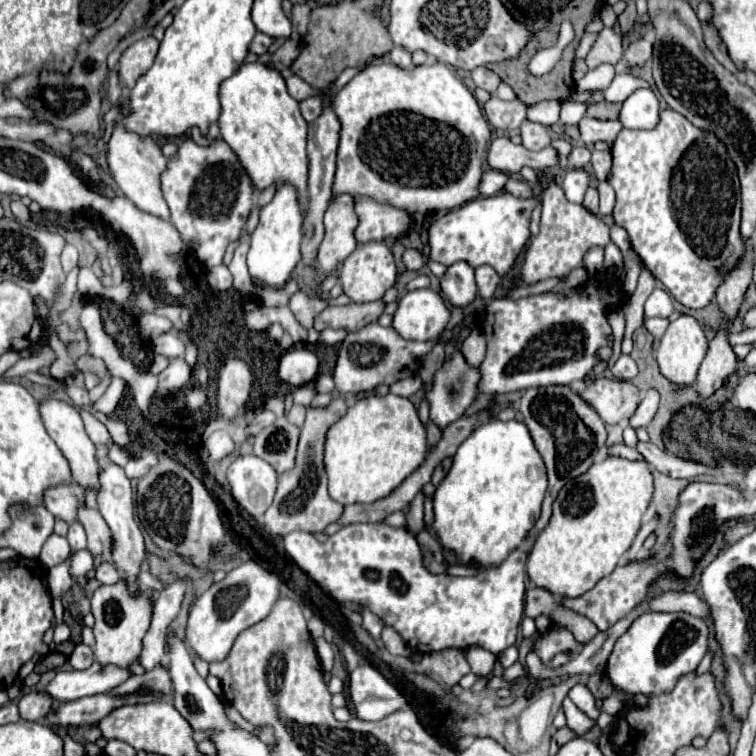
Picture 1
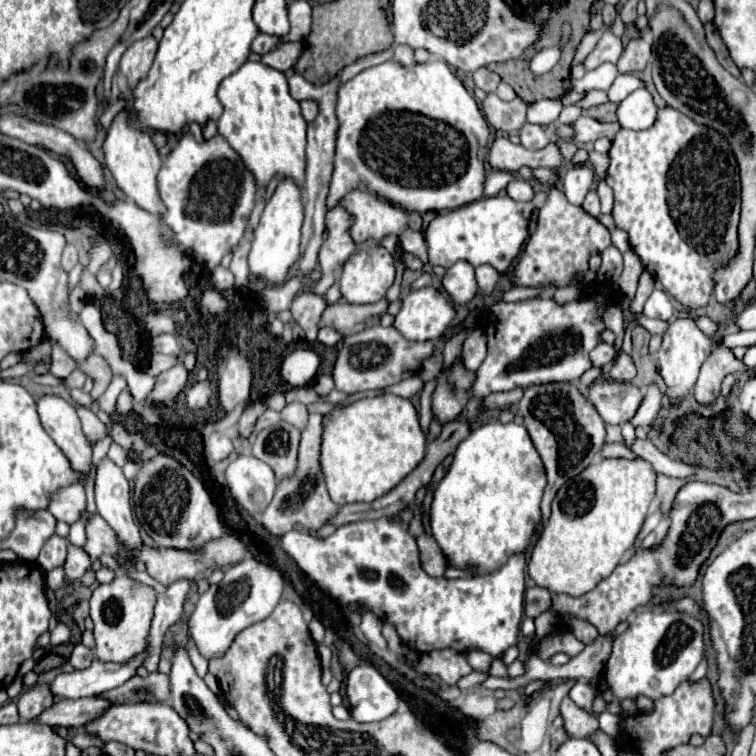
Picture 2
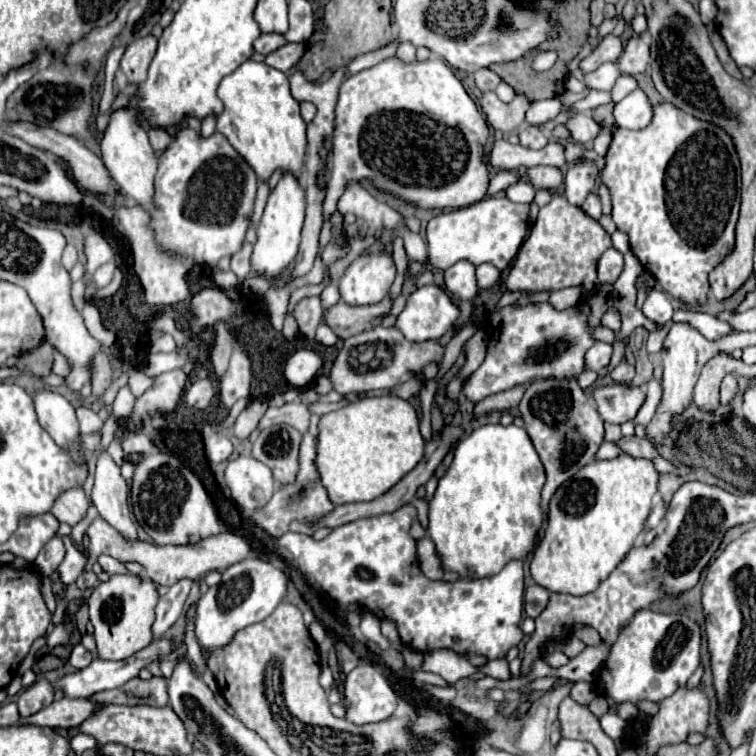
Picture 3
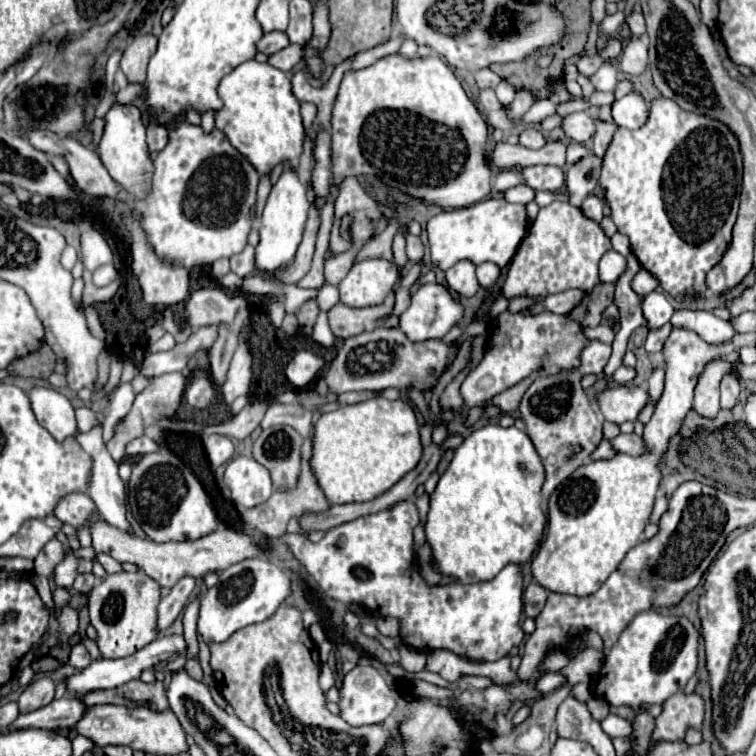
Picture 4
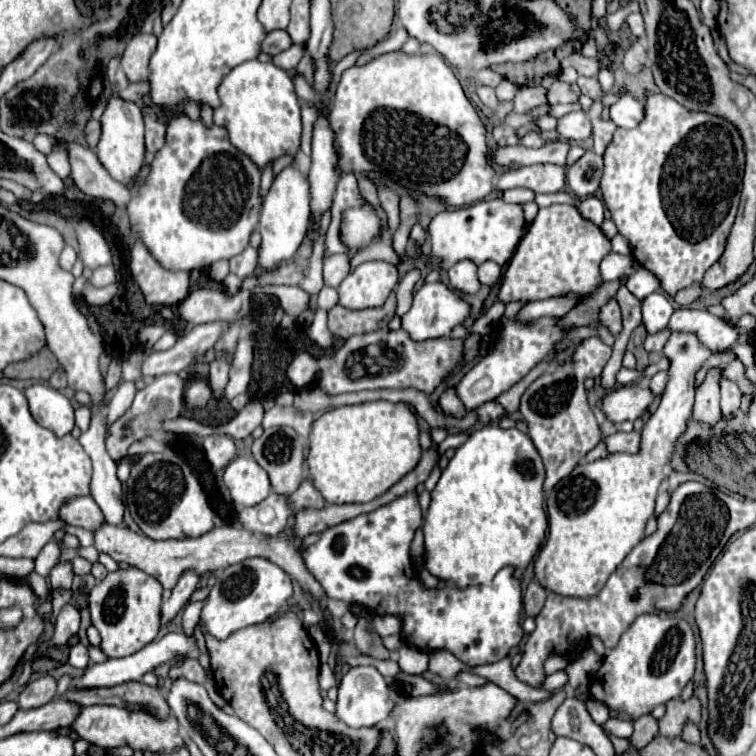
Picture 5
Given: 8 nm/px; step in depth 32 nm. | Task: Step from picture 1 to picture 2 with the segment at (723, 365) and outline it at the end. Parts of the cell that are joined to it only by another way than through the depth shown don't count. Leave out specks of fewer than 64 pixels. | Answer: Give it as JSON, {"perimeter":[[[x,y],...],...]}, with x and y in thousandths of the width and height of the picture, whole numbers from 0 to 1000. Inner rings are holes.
{"perimeter":[[[955,450],[944,452],[944,460],[937,471],[937,476],[926,487],[923,505],[918,511],[918,524],[923,532],[942,532],[947,521],[952,519],[952,508],[963,495],[979,495],[981,489],[989,489],[966,460],[955,455]]]}

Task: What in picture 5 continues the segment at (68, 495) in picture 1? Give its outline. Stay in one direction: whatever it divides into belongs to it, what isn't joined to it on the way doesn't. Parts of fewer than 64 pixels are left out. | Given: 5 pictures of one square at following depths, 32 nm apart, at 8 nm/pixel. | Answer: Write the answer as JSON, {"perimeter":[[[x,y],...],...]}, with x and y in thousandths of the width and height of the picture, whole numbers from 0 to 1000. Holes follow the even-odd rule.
{"perimeter":[[[98,656],[95,661],[87,661],[79,669],[77,685],[93,696],[106,696],[114,701],[127,701],[138,690],[132,672],[119,656]]]}

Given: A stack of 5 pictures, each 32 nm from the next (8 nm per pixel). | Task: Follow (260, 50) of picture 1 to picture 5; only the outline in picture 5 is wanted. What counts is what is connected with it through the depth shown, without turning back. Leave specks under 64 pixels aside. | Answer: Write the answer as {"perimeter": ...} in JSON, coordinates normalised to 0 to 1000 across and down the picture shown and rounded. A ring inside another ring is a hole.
{"perimeter":[[[362,40],[362,42],[352,45],[352,50],[347,53],[344,63],[347,63],[347,69],[362,74],[362,71],[370,71],[373,66],[384,63],[384,58],[386,58],[386,53],[384,53],[378,40]]]}

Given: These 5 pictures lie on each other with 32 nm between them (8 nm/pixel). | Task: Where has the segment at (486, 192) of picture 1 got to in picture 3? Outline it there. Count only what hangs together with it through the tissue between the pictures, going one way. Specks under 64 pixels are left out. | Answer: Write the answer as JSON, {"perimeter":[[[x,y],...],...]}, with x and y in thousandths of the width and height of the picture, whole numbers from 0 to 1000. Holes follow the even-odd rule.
{"perimeter":[[[656,228],[648,233],[648,243],[646,243],[646,259],[656,259],[664,251],[669,251],[675,243],[680,243],[685,238],[685,233],[680,228]]]}

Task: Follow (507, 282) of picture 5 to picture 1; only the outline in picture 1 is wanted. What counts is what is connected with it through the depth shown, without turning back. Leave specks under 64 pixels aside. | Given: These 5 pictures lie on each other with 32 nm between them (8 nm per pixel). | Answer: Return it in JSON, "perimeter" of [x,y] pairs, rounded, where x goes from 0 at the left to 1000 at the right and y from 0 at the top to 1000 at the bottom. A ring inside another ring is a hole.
{"perimeter":[[[728,235],[722,241],[722,251],[717,262],[714,310],[706,312],[701,320],[701,328],[690,349],[690,368],[698,376],[709,376],[712,370],[728,365],[749,368],[757,354],[770,352],[770,339],[780,325],[802,325],[804,320],[807,320],[807,307],[804,299],[796,294],[796,288],[778,280],[770,270],[751,267],[743,246],[733,235]]]}

